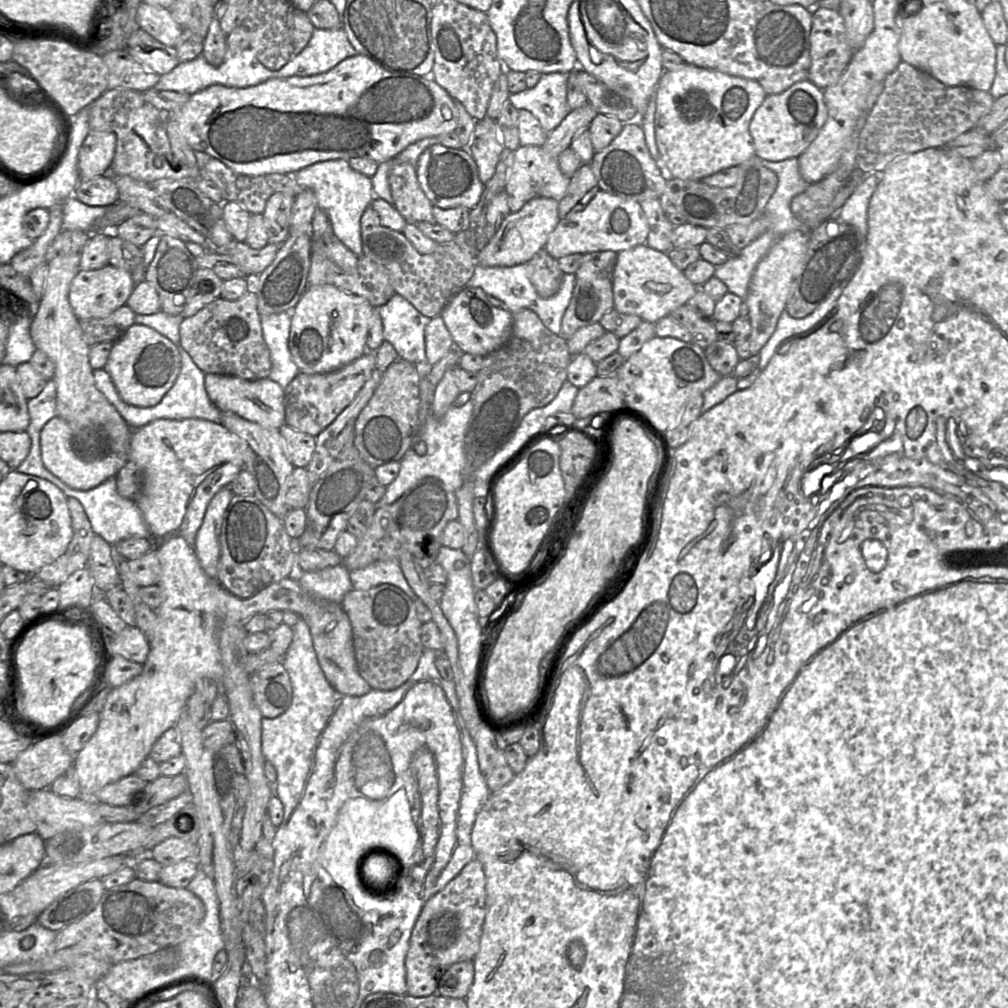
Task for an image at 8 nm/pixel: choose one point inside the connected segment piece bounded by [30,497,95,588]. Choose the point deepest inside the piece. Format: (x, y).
(76, 556)

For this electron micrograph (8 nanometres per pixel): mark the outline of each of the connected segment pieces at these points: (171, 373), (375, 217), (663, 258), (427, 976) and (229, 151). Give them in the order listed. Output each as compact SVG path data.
M132 324L113 342L104 369L126 403L138 407L156 405L171 388L180 371L178 345L151 327Z
M371 205L361 217L361 239L363 255L387 269L395 293L406 298L420 313L429 318L440 315L450 299L467 286L478 264L476 258L462 251L454 242L439 244L430 254L420 253L402 231L384 226L379 214Z
M647 244L618 252L613 270L614 309L621 313L639 316L655 324L682 305L686 305L702 286L689 281L683 271L670 260L667 253Z
M474 858L423 906L413 927L405 959L407 994L427 997L437 993L441 976L454 963L473 960L480 949L486 916L486 876Z
M359 53L344 59L329 71L313 76L271 78L260 84L244 88L214 84L190 95L189 100L179 110L163 113L167 115L167 120L176 121L182 135L194 150L204 152L220 160L234 172L247 176L272 173L294 174L298 170L317 162L335 159L348 161L356 157L371 159L379 164L395 158L407 146L423 138L440 137L453 132L458 122L458 109L454 104L454 99L435 82L431 75L419 76L408 71L391 71Z

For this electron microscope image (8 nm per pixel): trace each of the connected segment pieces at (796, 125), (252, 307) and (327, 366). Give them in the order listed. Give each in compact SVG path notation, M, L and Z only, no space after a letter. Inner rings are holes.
M808 80L797 82L779 94L767 95L749 124L755 155L771 162L798 158L817 137L826 119L823 90Z
M250 288L237 300L222 297L206 305L180 324L180 342L197 367L206 373L237 376L246 380L269 377L272 362L262 335L261 316L255 291Z
M330 284L308 286L291 311L289 349L300 372L322 374L337 370L365 354L375 307L359 295Z

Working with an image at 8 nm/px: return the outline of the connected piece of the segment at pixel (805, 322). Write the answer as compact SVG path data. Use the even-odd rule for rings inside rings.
M839 287L811 314L802 319L795 319L784 310L776 325L776 329L767 343L759 351L757 369L762 371L768 365L777 348L787 339L809 332L826 318L836 307L844 287Z

